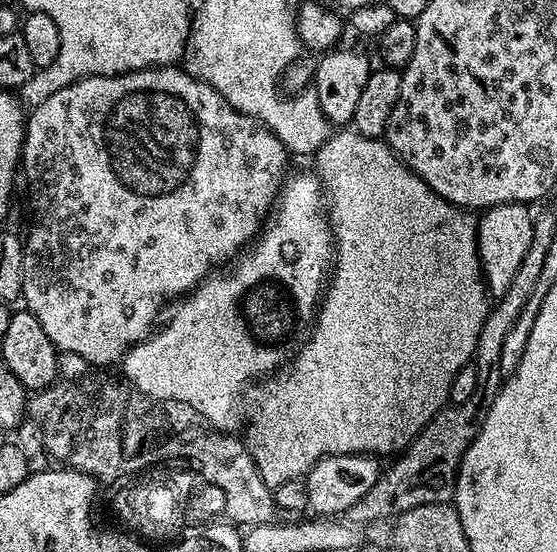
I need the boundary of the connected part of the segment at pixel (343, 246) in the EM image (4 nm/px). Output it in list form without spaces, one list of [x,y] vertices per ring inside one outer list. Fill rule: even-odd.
[[[353,130],[335,131],[320,150],[313,153],[313,171],[322,185],[324,211],[330,222],[330,233],[334,235],[334,258],[328,283],[320,297],[312,331],[289,361],[287,370],[270,373],[261,382],[253,385],[250,396],[250,425],[246,428],[244,443],[250,451],[250,458],[260,470],[260,478],[272,490],[289,480],[301,480],[306,473],[326,456],[372,456],[383,458],[389,452],[401,453],[417,438],[420,430],[438,411],[446,407],[451,399],[450,387],[462,367],[474,359],[474,351],[480,338],[480,330],[486,321],[488,293],[482,275],[482,263],[478,257],[478,226],[469,211],[456,204],[449,204],[440,194],[436,194],[415,174],[411,168],[399,160],[385,139],[362,136]]]

